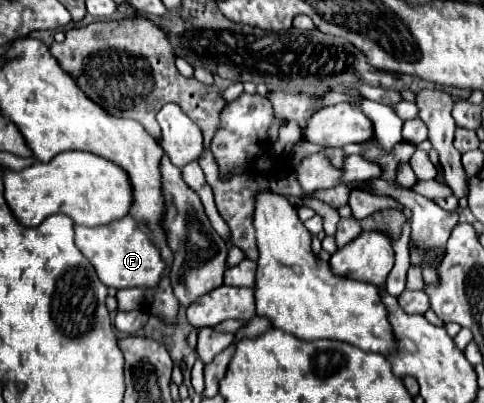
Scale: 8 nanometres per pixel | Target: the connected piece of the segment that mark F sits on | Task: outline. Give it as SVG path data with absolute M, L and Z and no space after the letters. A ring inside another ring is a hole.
M133 217L107 223L107 227L75 225L75 245L89 259L89 263L95 267L97 277L107 287L115 287L115 289L157 287L159 275L165 269L165 263L159 257L159 249L155 249L155 243L149 239L145 229L137 225Z

